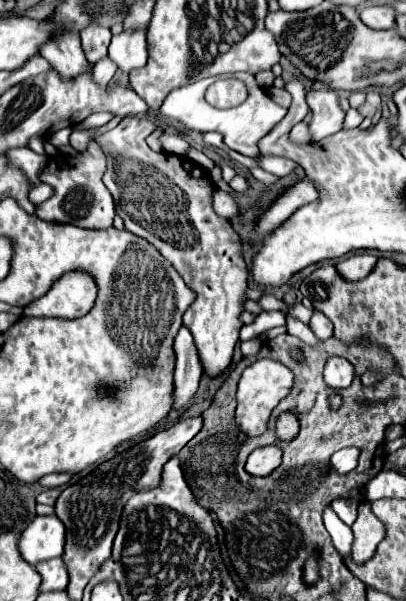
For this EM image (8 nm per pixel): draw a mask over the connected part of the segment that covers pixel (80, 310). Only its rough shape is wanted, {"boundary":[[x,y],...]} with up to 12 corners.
{"boundary":[[68,273],[22,309],[24,317],[76,319],[96,301],[90,275]]}

